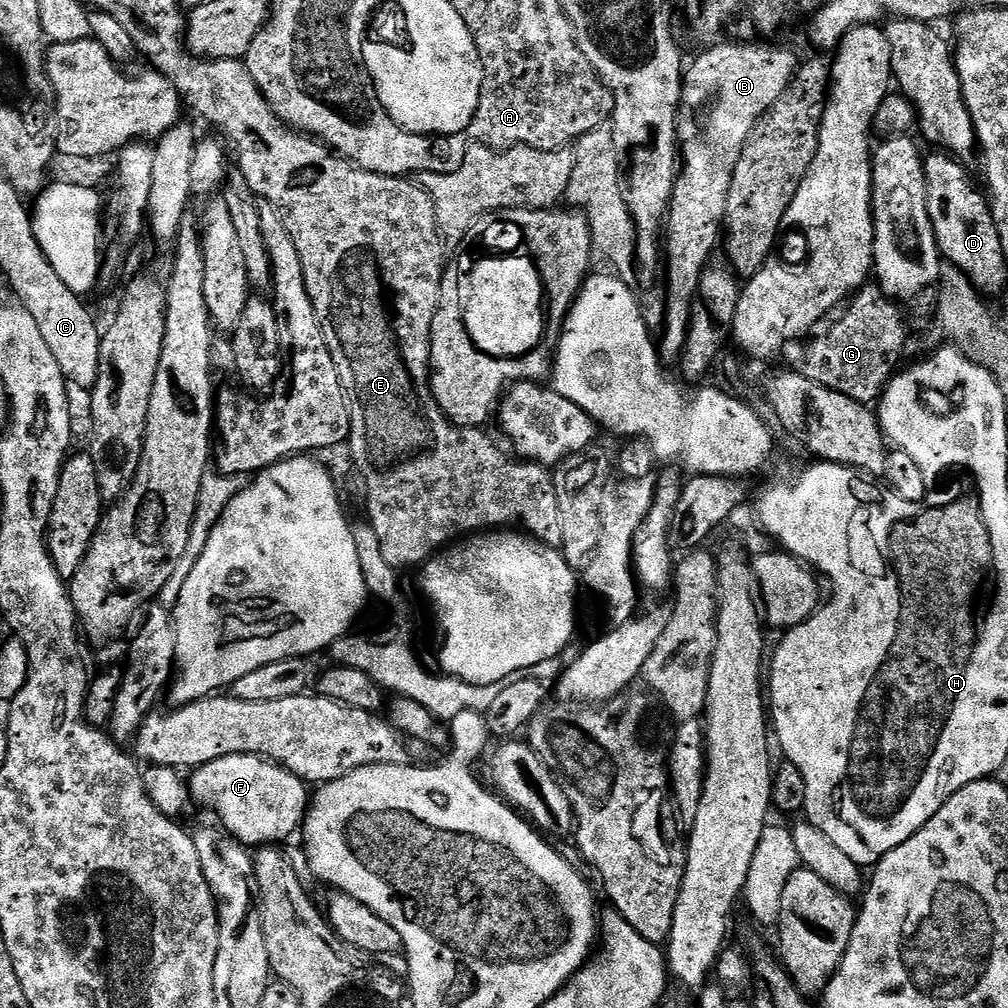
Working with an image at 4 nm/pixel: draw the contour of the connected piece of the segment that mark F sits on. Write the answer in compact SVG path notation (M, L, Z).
M230 754L214 762L206 762L191 773L190 796L193 801L205 804L216 811L219 827L223 828L233 840L245 846L280 846L283 840L297 835L304 821L310 803L310 788L303 780L290 774L284 767L264 759L263 756L250 754Z

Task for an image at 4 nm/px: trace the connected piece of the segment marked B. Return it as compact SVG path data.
M720 44L700 56L683 73L685 109L696 112L708 104L708 117L704 124L696 120L693 132L682 136L682 174L677 175L676 189L672 191L672 202L666 217L666 272L668 268L668 300L664 304L664 324L658 336L658 353L661 361L679 361L684 344L688 341L688 326L692 323L692 301L700 290L700 276L713 259L712 250L721 243L722 225L726 214L726 202L730 182L734 178L734 166L744 149L744 143L758 118L781 99L796 74L798 59L784 48L763 48L760 44Z

